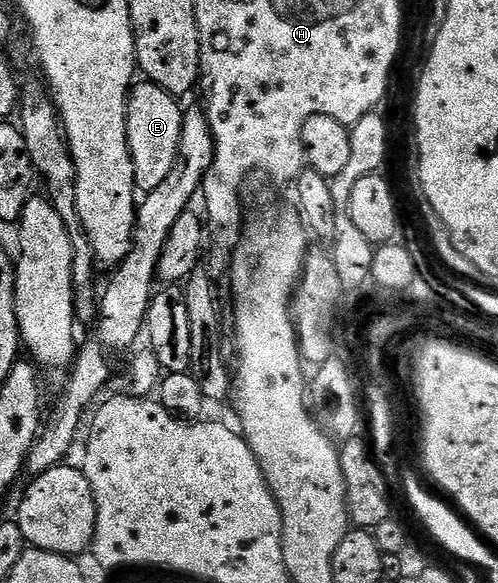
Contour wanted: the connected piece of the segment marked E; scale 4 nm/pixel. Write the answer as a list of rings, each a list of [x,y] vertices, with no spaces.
[[[149,82],[133,85],[130,101],[126,103],[126,125],[128,126],[128,146],[132,154],[134,167],[134,186],[139,193],[145,194],[156,190],[168,174],[180,150],[182,117],[184,108],[175,97],[169,96],[163,88]]]

